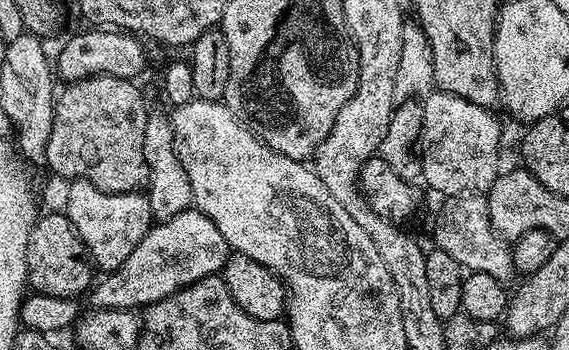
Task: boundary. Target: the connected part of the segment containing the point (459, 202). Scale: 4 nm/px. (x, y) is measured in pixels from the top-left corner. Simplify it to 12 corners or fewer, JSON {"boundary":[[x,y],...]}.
{"boundary":[[478,191],[447,196],[432,227],[465,272],[511,284],[509,240]]}

